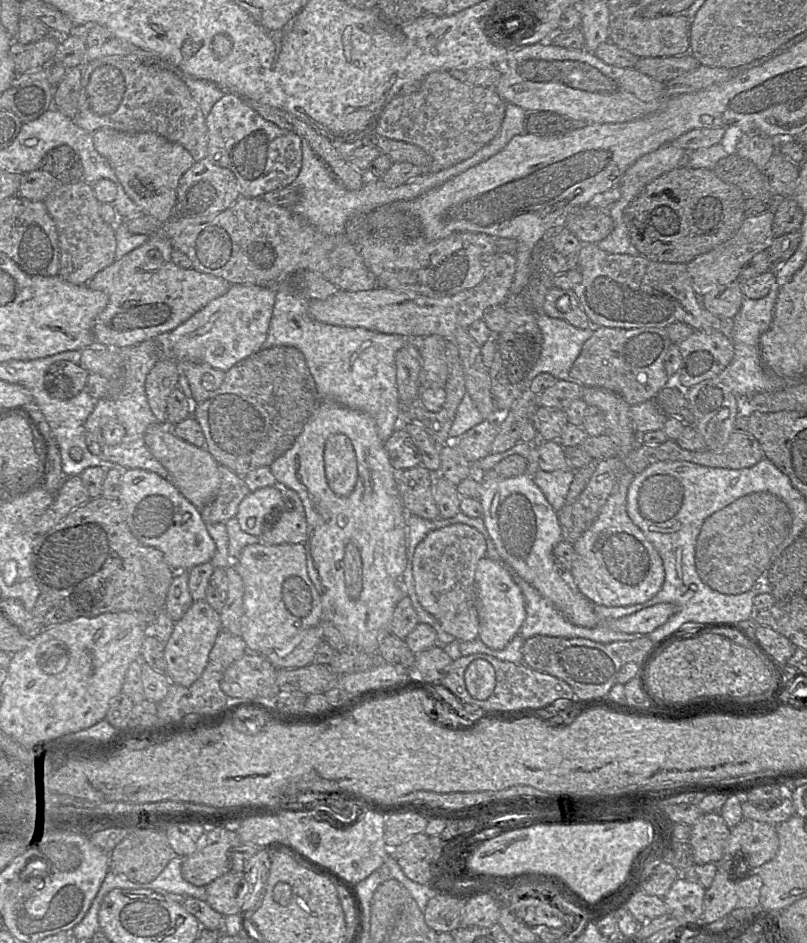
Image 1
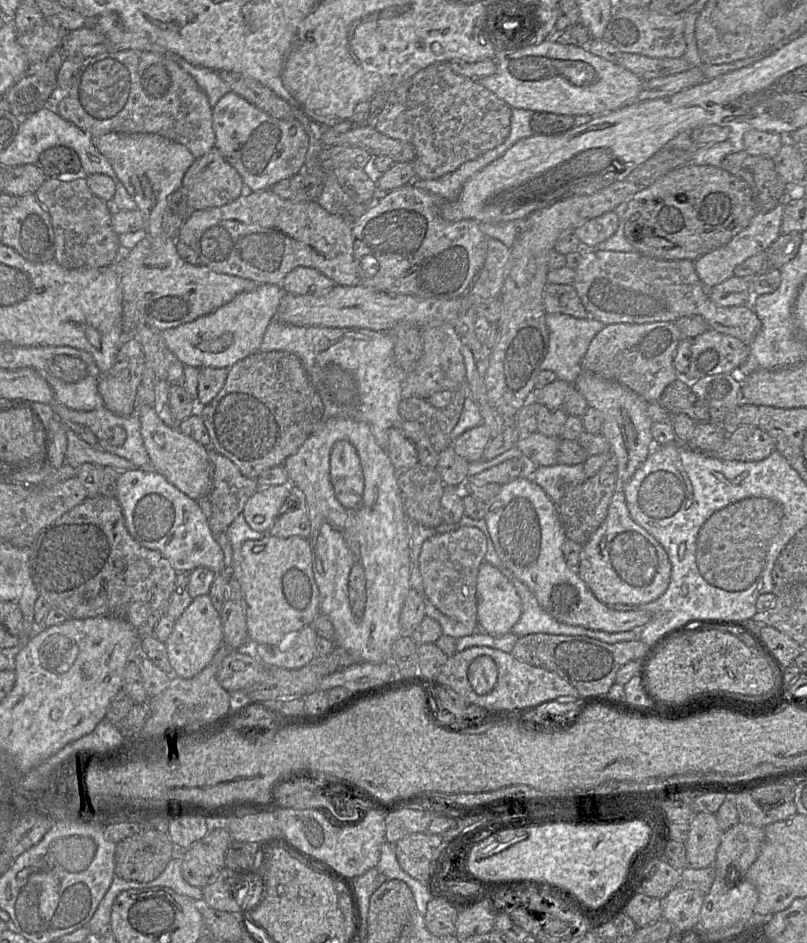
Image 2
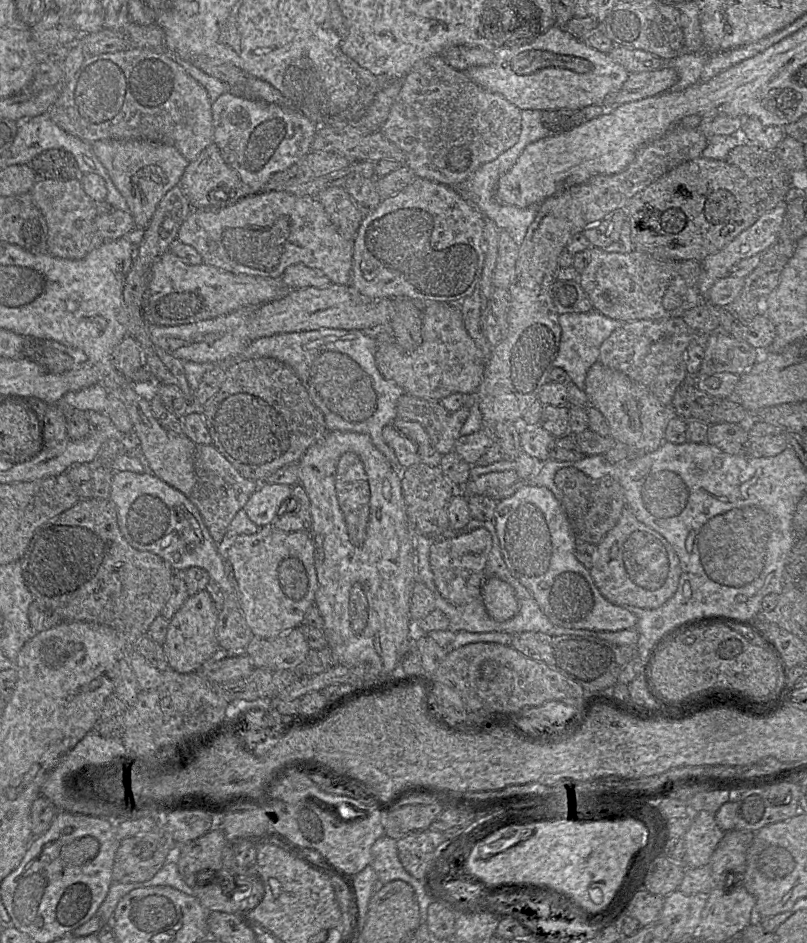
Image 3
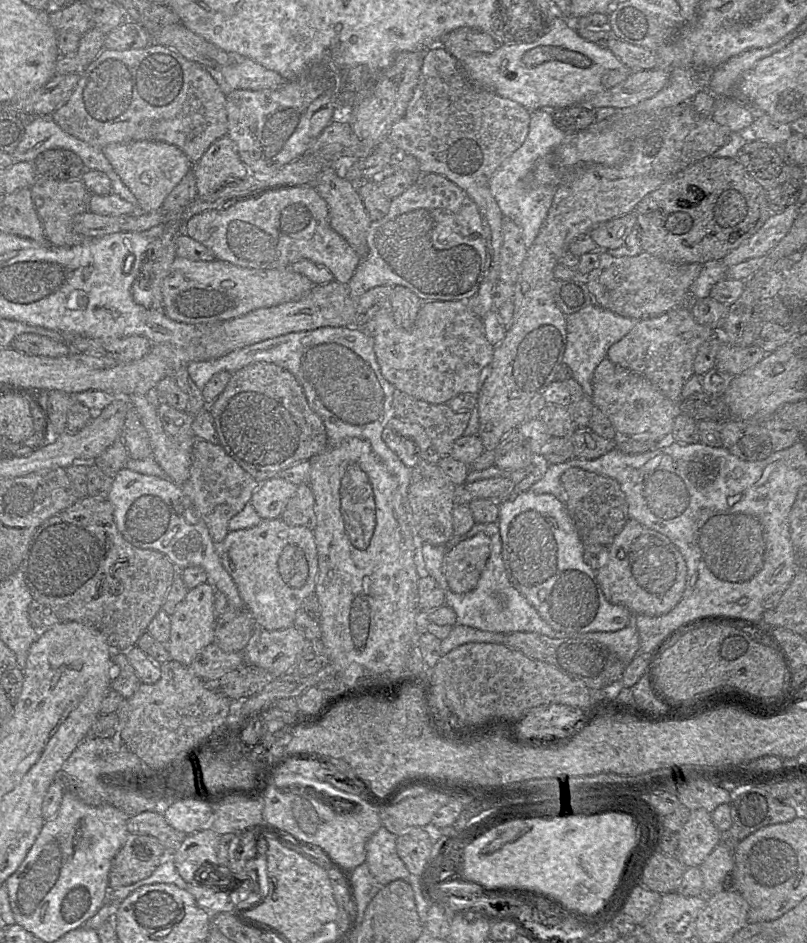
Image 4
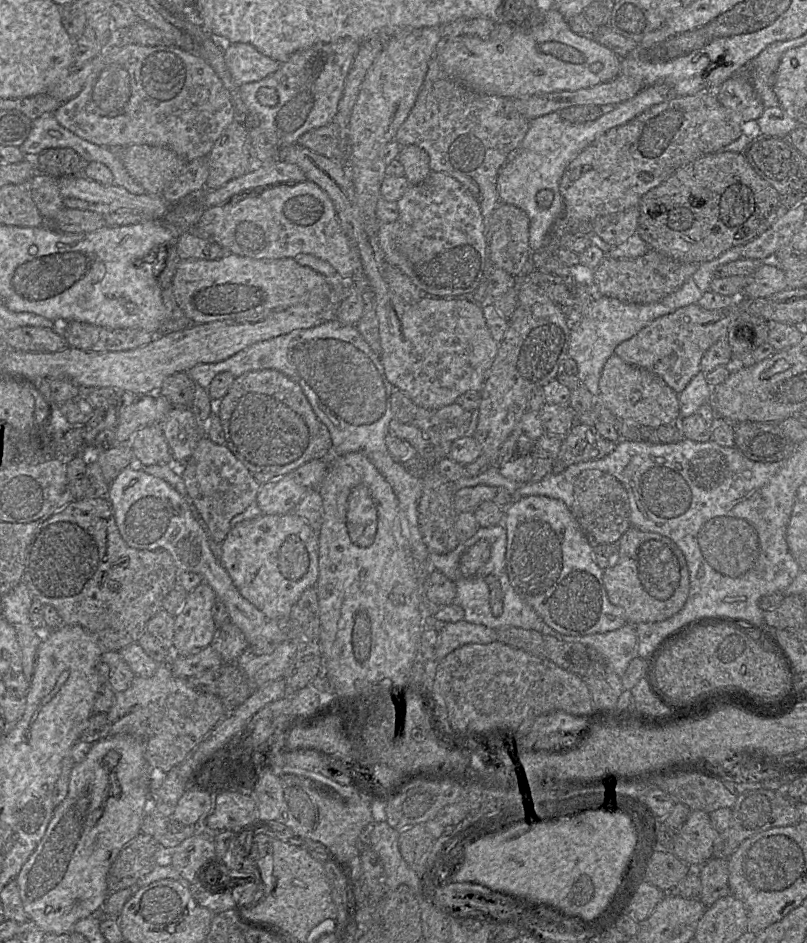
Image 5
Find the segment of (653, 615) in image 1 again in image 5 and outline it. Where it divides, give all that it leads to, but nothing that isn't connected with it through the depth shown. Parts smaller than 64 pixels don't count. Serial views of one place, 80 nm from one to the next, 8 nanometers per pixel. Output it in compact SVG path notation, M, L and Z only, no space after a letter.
M526 496L502 508L507 532L506 570L510 584L550 628L563 635L586 636L614 631L627 623L624 610L609 601L602 580L603 570L594 561L593 547L563 501L546 496Z

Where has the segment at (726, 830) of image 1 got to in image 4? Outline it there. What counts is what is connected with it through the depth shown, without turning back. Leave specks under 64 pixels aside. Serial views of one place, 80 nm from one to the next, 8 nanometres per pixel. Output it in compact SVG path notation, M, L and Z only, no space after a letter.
M702 808L692 810L686 823L677 831L677 859L686 868L699 866L723 839L711 813Z

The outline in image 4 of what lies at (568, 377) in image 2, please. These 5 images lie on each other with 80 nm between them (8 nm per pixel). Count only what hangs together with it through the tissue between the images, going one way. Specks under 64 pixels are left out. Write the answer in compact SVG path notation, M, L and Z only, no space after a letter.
M595 303L566 316L567 342L563 364L572 370L572 378L581 385L585 396L592 395L593 372L598 364L606 358L610 346L623 338L638 321L638 319L618 315Z

